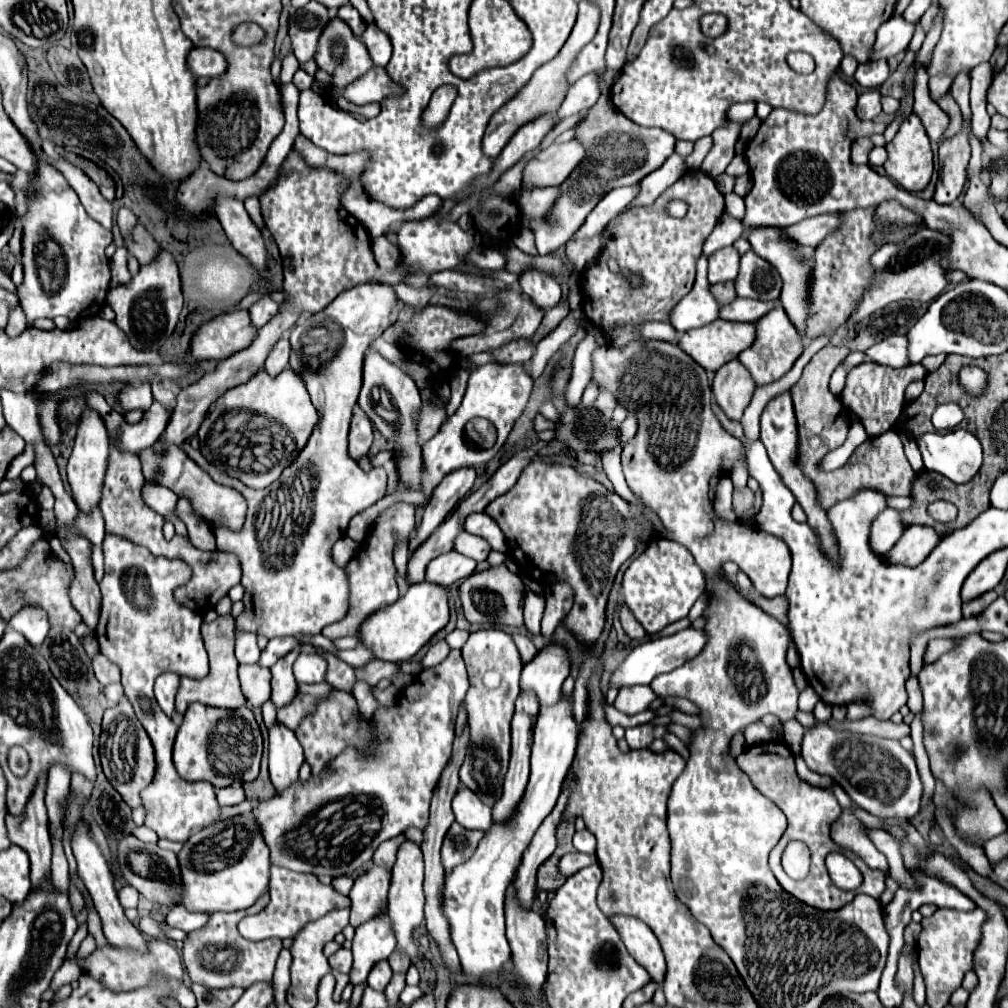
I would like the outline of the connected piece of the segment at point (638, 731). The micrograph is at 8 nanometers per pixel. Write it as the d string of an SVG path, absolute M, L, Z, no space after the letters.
M653 723L647 725L639 725L639 727L631 727L625 733L625 739L629 743L631 749L645 749L653 743Z

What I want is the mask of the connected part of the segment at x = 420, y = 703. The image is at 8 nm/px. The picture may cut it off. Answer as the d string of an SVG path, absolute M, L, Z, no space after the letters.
M453 649L443 663L433 669L423 669L415 681L401 691L395 705L379 707L373 713L373 735L365 751L347 747L347 751L329 763L327 771L311 775L307 781L297 779L291 787L283 789L275 797L261 801L257 809L253 809L253 815L263 831L263 841L271 851L271 863L297 873L329 877L351 875L371 861L371 855L381 841L403 833L407 827L417 827L423 831L429 817L433 789L437 787L439 775L451 757L455 719L467 689L469 679L461 651Z

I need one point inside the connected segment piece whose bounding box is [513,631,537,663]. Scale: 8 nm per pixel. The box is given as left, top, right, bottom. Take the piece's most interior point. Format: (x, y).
(524, 644)

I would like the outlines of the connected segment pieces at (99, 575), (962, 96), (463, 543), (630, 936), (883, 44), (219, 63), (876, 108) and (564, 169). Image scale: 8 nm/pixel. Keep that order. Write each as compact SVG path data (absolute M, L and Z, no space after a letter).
M93 547L93 575L97 583L103 579L103 553L101 553L101 547Z
M961 71L959 77L955 77L953 85L951 85L951 95L955 97L955 101L961 107L963 119L967 119L967 125L971 123L971 109L969 109L969 71Z
M459 533L457 539L455 539L455 551L461 551L461 555L467 555L475 561L485 561L487 559L487 553L491 551L491 547L481 539L481 537L475 537L471 533Z
M611 915L609 921L613 927L617 927L627 951L635 957L635 961L645 967L655 983L661 983L667 971L667 963L655 933L641 919L631 915Z
M893 15L887 23L879 27L871 59L889 59L905 51L913 33L915 33L915 23L907 23L901 15Z
M193 47L189 51L187 67L195 77L219 77L227 69L225 57L215 49Z
M865 91L859 95L857 115L859 119L875 119L881 113L881 93L879 91Z
M573 139L561 145L553 143L525 163L523 183L533 187L557 187L583 159L585 151L579 141Z

